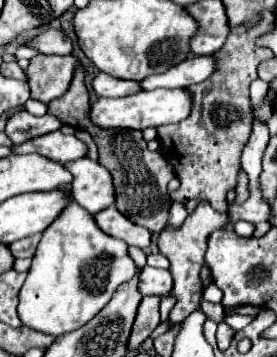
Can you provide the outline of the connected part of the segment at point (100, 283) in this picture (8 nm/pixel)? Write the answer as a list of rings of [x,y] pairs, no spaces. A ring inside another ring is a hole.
[[[70,185],[56,189],[68,193],[68,207],[62,209],[62,215],[58,215],[58,219],[44,231],[24,287],[20,289],[18,303],[18,315],[24,325],[54,337],[74,331],[90,321],[110,301],[118,285],[136,275],[136,265],[128,255],[126,243],[106,237],[96,227],[94,219],[84,219],[84,209],[74,201]],[[84,273],[90,273],[92,289],[84,279]]]

